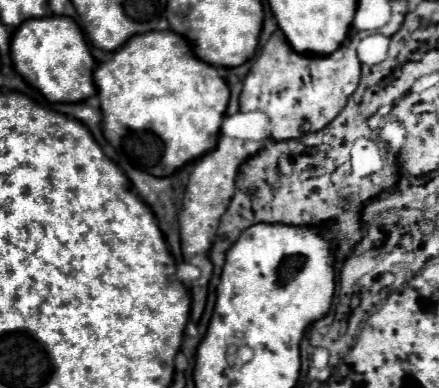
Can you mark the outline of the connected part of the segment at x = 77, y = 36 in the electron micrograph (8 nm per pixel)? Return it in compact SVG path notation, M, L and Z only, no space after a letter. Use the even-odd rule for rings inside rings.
M68 16L32 18L20 24L12 38L12 62L16 72L50 102L82 102L96 94L90 80L94 58L88 52L80 26Z

